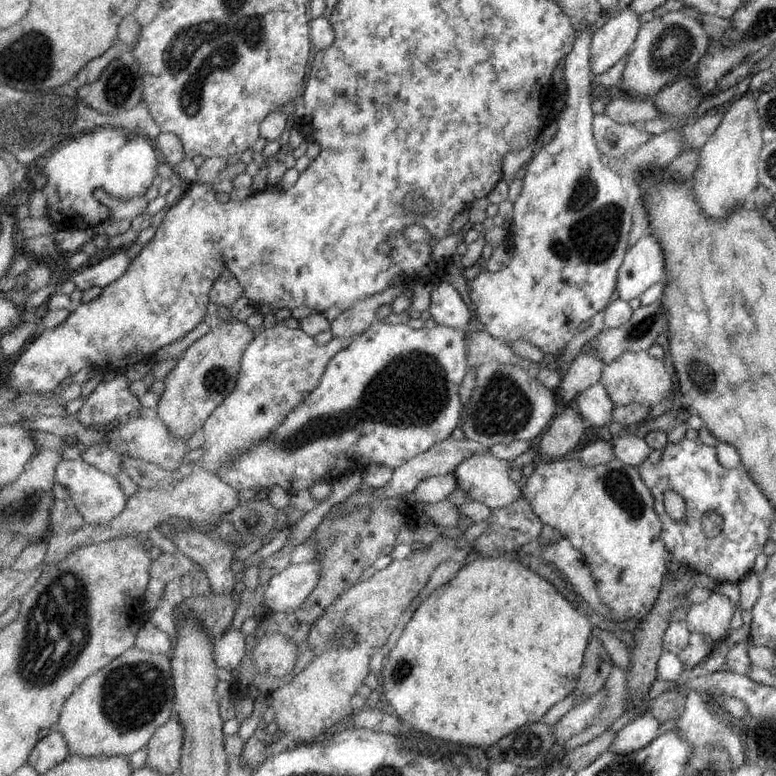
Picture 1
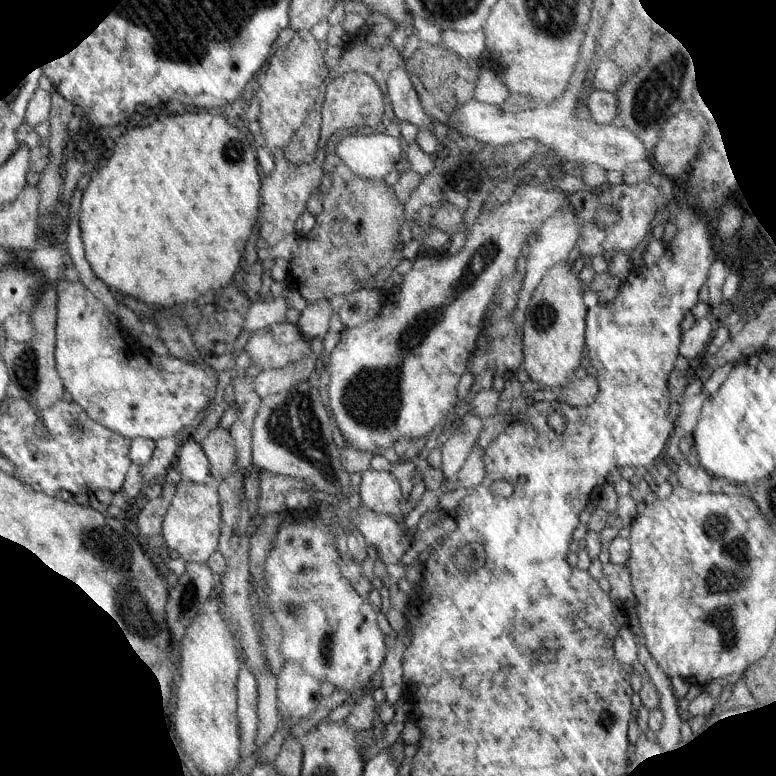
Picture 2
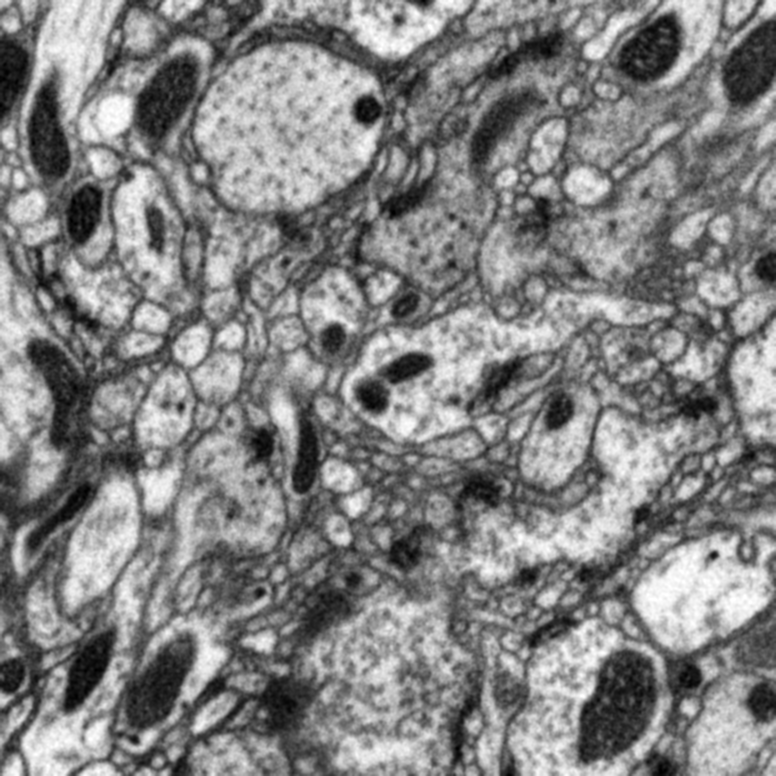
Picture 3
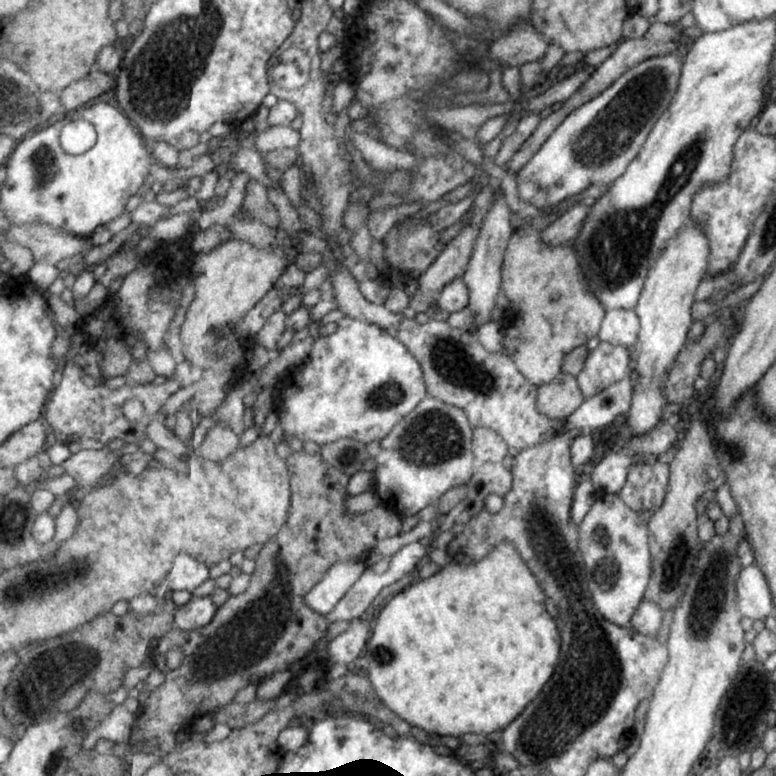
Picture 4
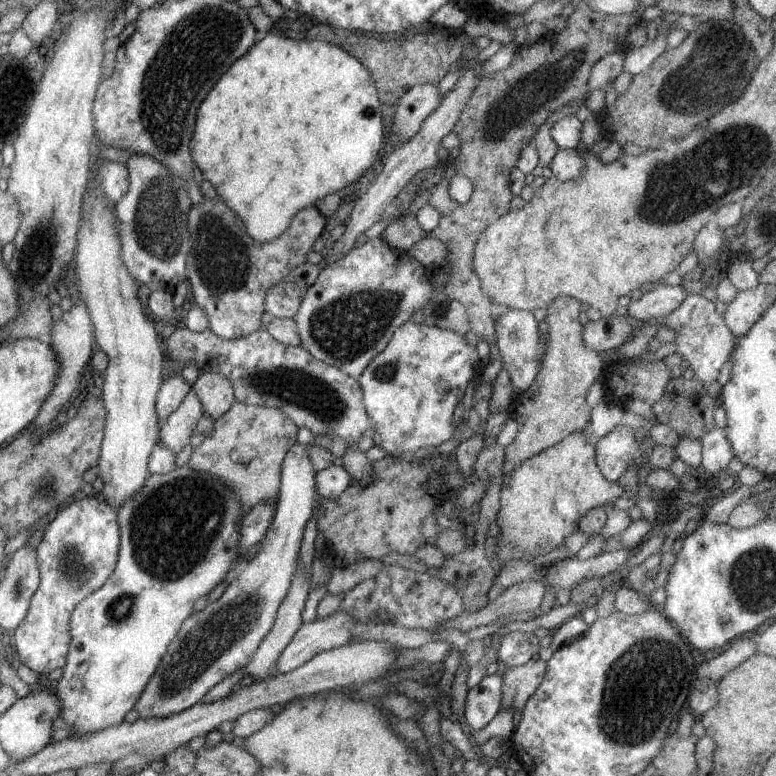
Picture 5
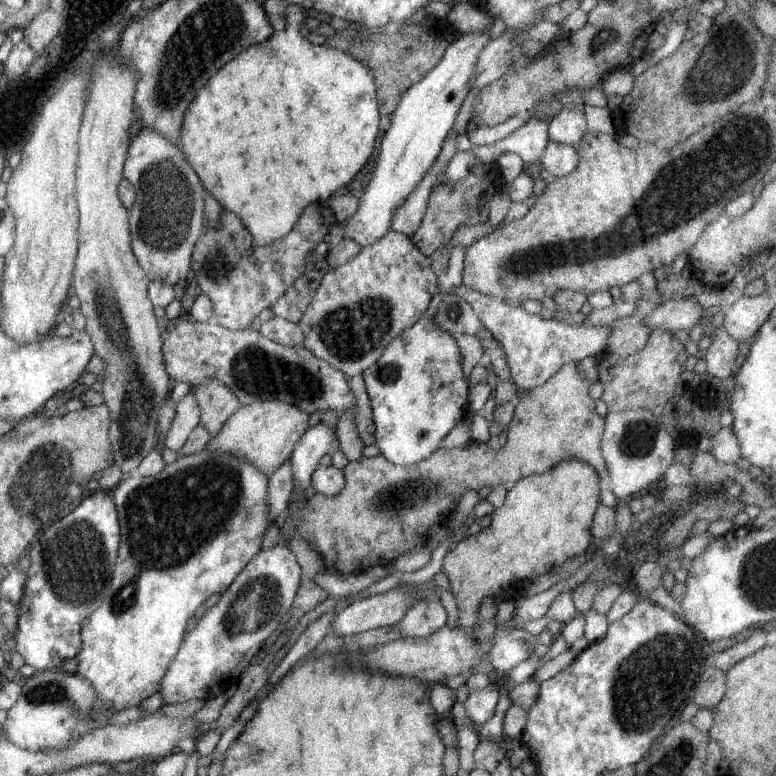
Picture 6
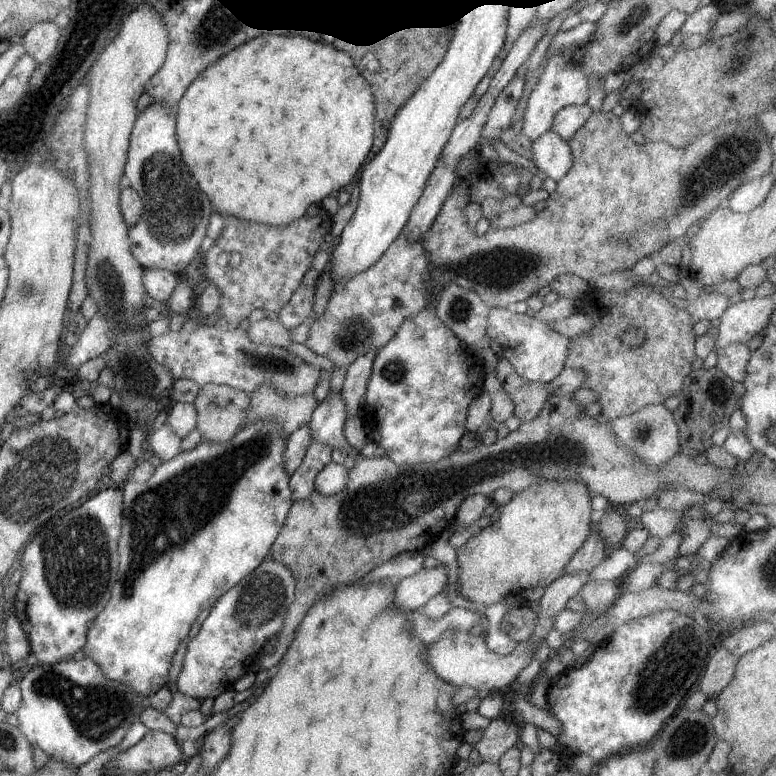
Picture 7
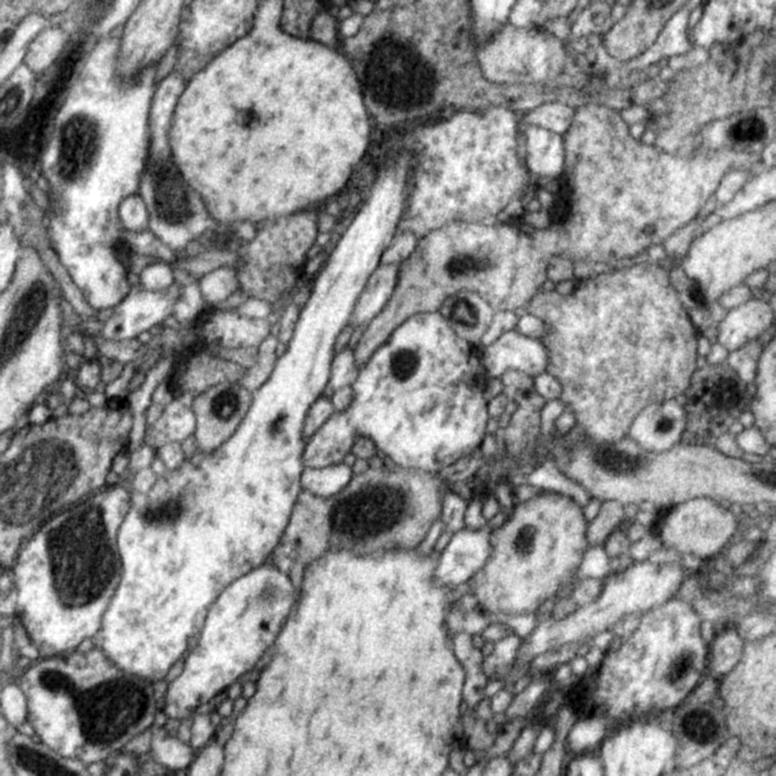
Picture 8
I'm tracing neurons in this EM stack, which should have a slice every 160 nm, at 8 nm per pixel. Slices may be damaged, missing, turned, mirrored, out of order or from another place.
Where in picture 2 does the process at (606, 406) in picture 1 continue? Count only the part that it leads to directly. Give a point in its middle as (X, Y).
(193, 462)

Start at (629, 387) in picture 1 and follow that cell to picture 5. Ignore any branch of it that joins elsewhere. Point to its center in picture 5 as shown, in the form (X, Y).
(175, 433)

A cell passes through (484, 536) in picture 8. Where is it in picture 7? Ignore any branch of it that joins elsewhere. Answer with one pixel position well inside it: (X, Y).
(412, 593)

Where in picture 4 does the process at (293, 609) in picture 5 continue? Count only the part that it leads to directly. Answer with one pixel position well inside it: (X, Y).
(483, 275)

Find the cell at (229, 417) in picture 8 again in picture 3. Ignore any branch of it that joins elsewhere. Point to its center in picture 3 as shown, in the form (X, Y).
(219, 380)

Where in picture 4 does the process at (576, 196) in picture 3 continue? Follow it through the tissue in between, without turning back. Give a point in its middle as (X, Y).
(181, 571)

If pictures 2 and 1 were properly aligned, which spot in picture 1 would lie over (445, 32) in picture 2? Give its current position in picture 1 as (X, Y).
(159, 667)

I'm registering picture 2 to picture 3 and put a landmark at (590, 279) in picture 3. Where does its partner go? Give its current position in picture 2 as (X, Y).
(511, 194)

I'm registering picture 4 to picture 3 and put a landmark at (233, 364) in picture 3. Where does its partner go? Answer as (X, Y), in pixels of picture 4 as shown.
(541, 416)

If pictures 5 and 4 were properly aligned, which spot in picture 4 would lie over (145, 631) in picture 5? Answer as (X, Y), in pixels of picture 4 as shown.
(653, 158)

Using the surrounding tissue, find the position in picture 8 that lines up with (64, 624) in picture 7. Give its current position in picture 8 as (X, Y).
(64, 624)

